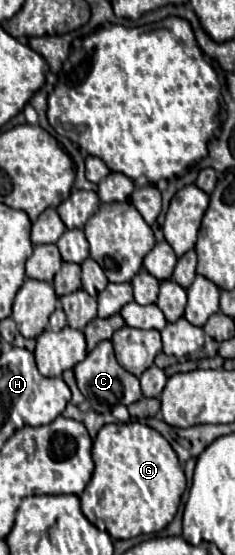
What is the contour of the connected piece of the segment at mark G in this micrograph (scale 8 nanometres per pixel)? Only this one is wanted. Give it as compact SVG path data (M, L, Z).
M139 421L101 427L93 441L93 475L79 495L85 517L113 539L157 533L175 517L187 487L183 467L169 441Z

